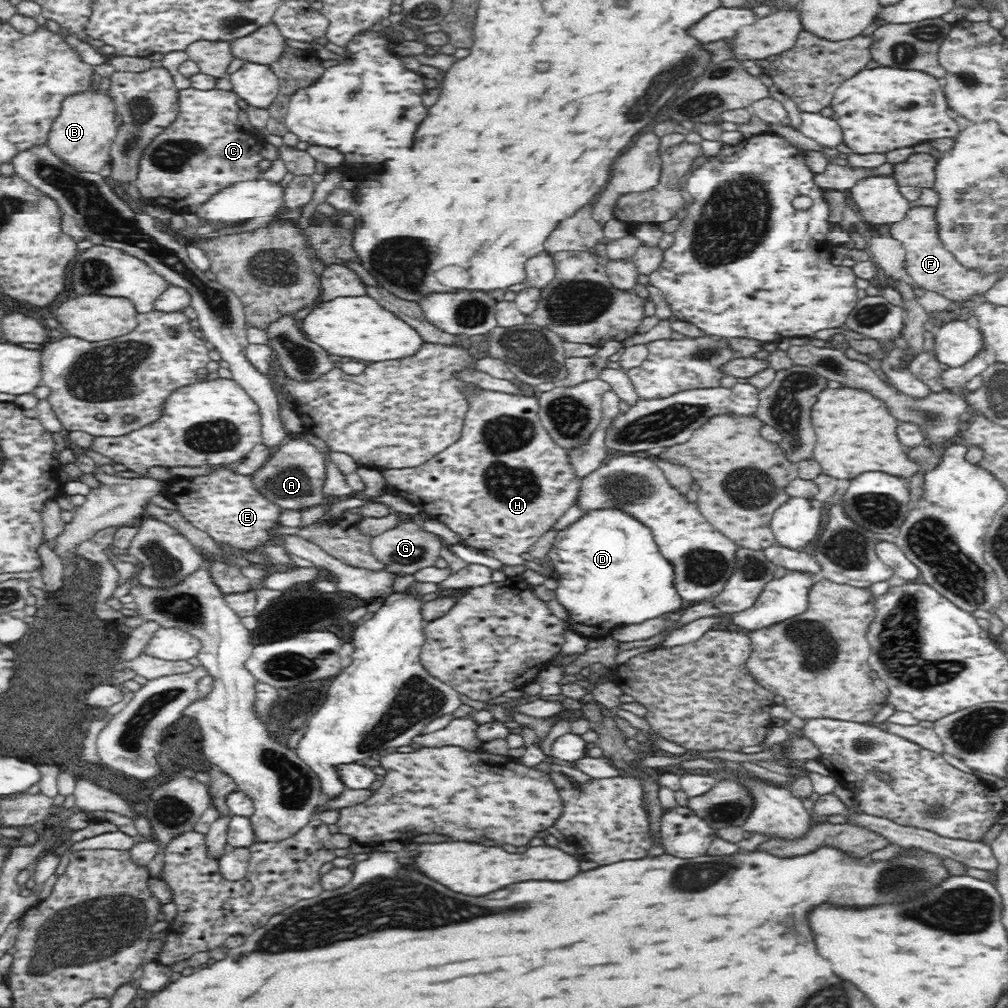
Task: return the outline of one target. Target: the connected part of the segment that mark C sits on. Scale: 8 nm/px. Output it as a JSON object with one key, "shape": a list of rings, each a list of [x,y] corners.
{"shape":[[[190,87],[177,92],[176,118],[150,141],[138,161],[138,172],[133,183],[143,198],[150,198],[154,204],[162,204],[164,198],[170,200],[190,198],[190,204],[204,204],[219,190],[235,182],[262,178],[263,172],[258,164],[263,159],[259,151],[265,139],[246,133],[236,125],[240,114],[238,99],[232,91],[216,88],[196,90]]]}

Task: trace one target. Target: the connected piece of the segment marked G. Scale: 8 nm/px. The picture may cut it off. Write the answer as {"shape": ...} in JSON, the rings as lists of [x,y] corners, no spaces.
{"shape":[[[409,519],[398,524],[396,528],[372,537],[370,546],[372,554],[388,565],[388,571],[406,575],[434,565],[439,558],[439,552],[446,548],[446,543],[438,535],[427,532],[421,521]]]}

